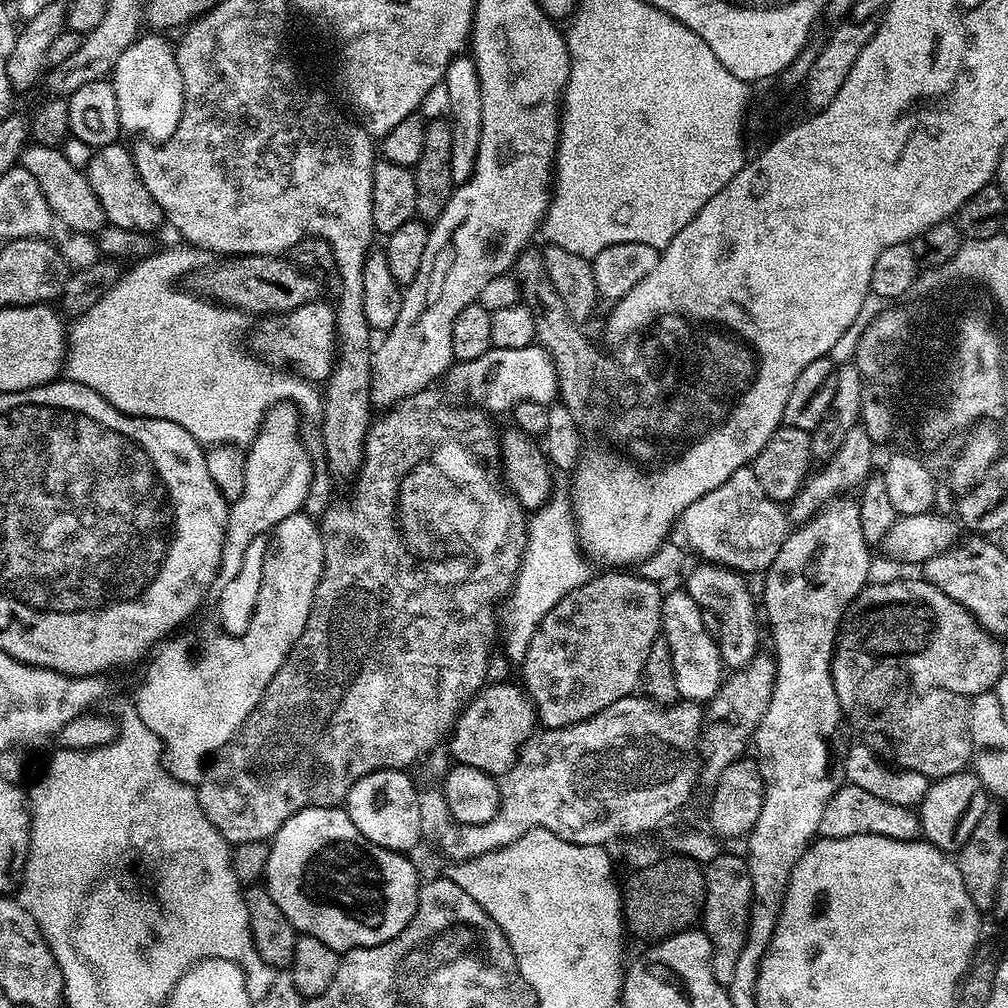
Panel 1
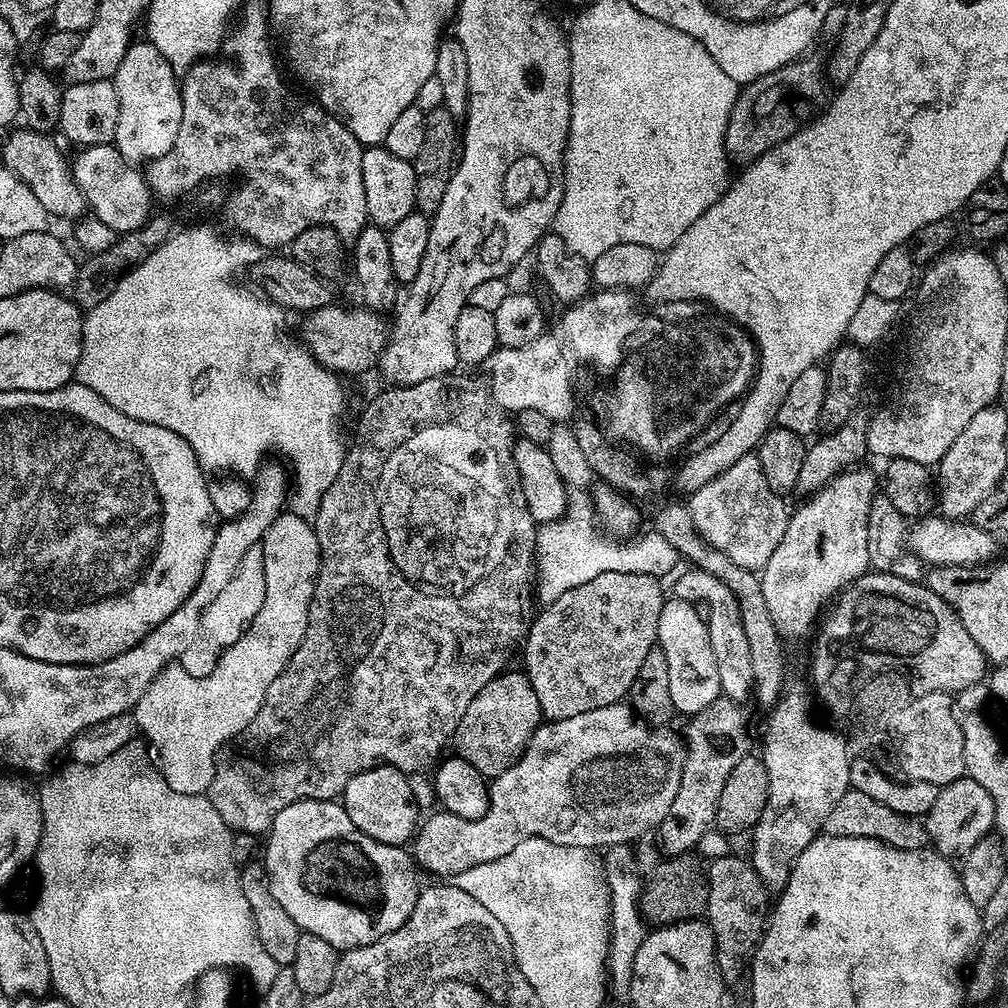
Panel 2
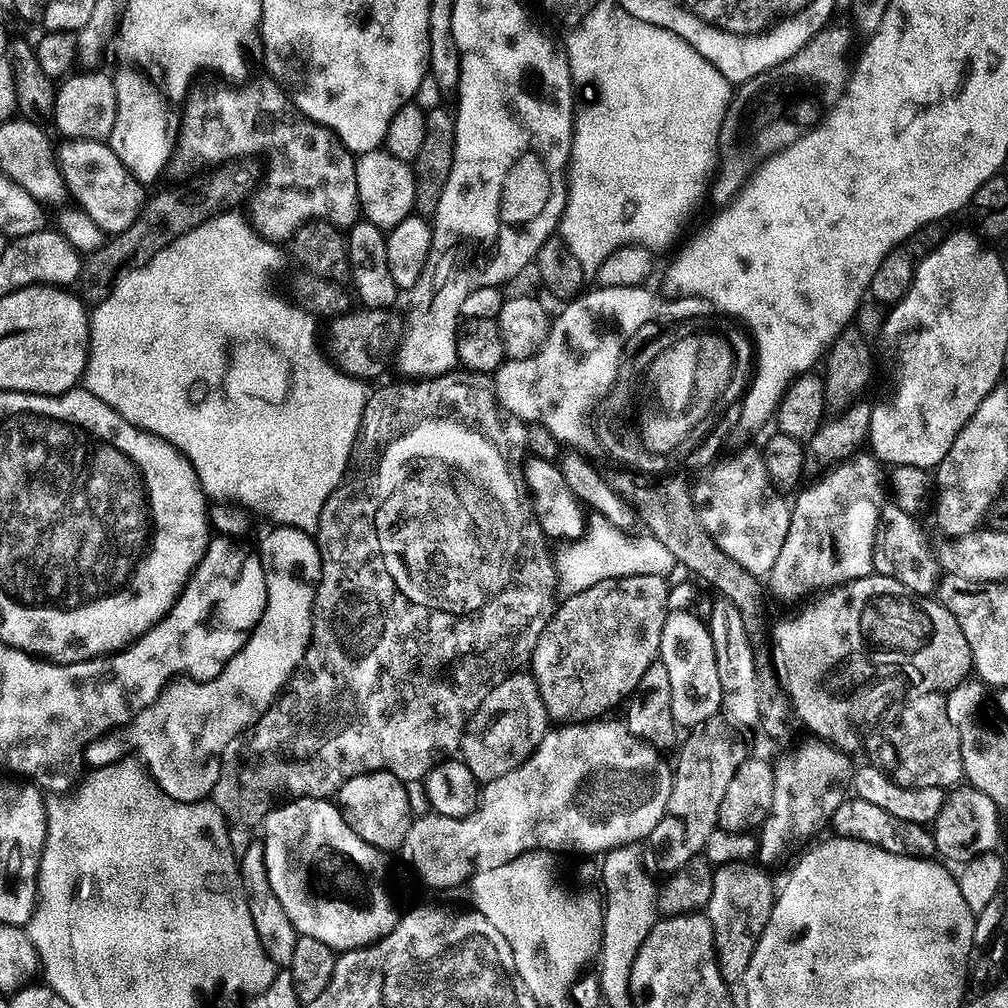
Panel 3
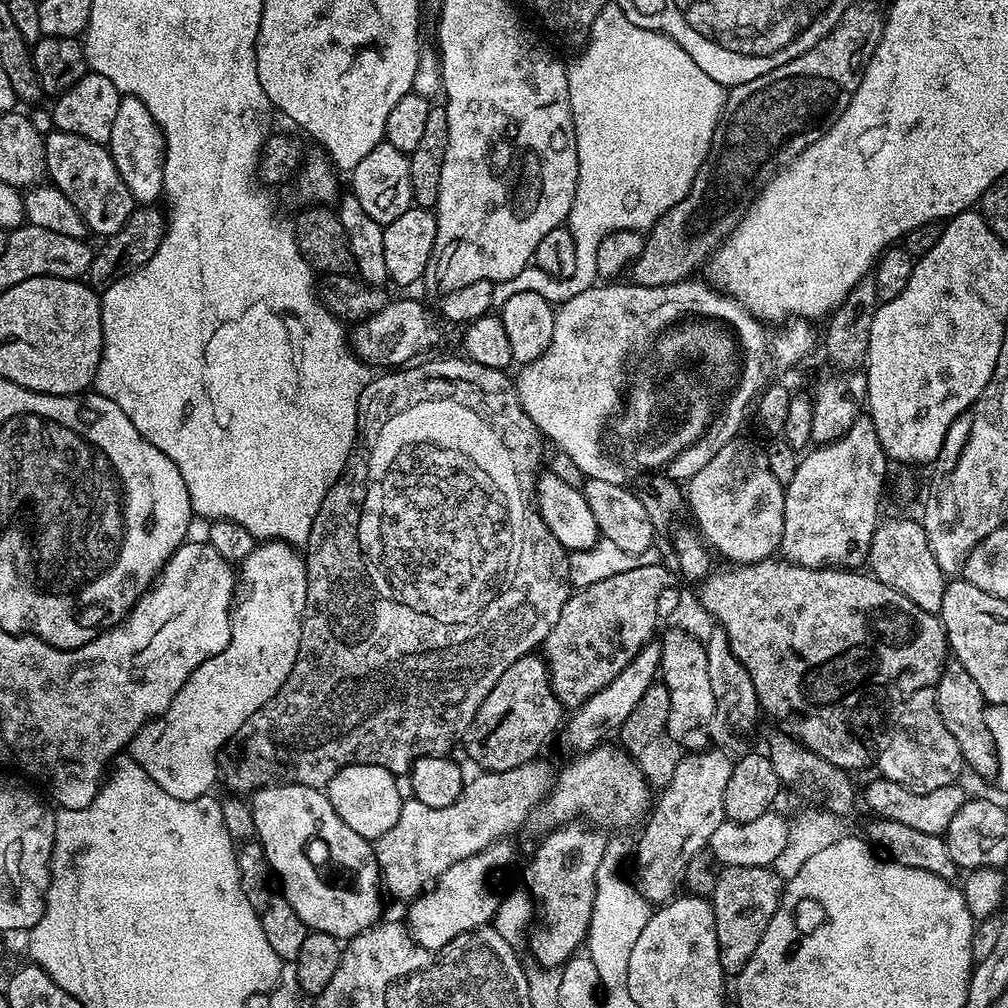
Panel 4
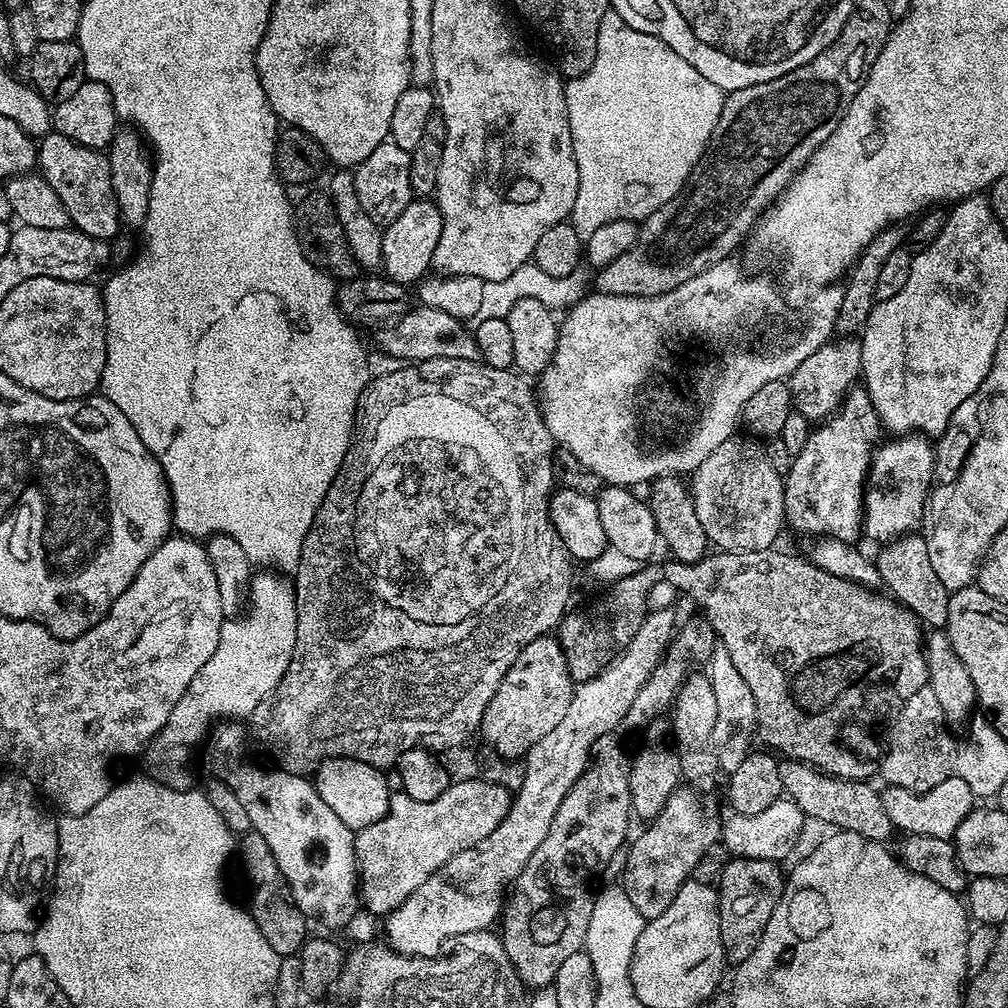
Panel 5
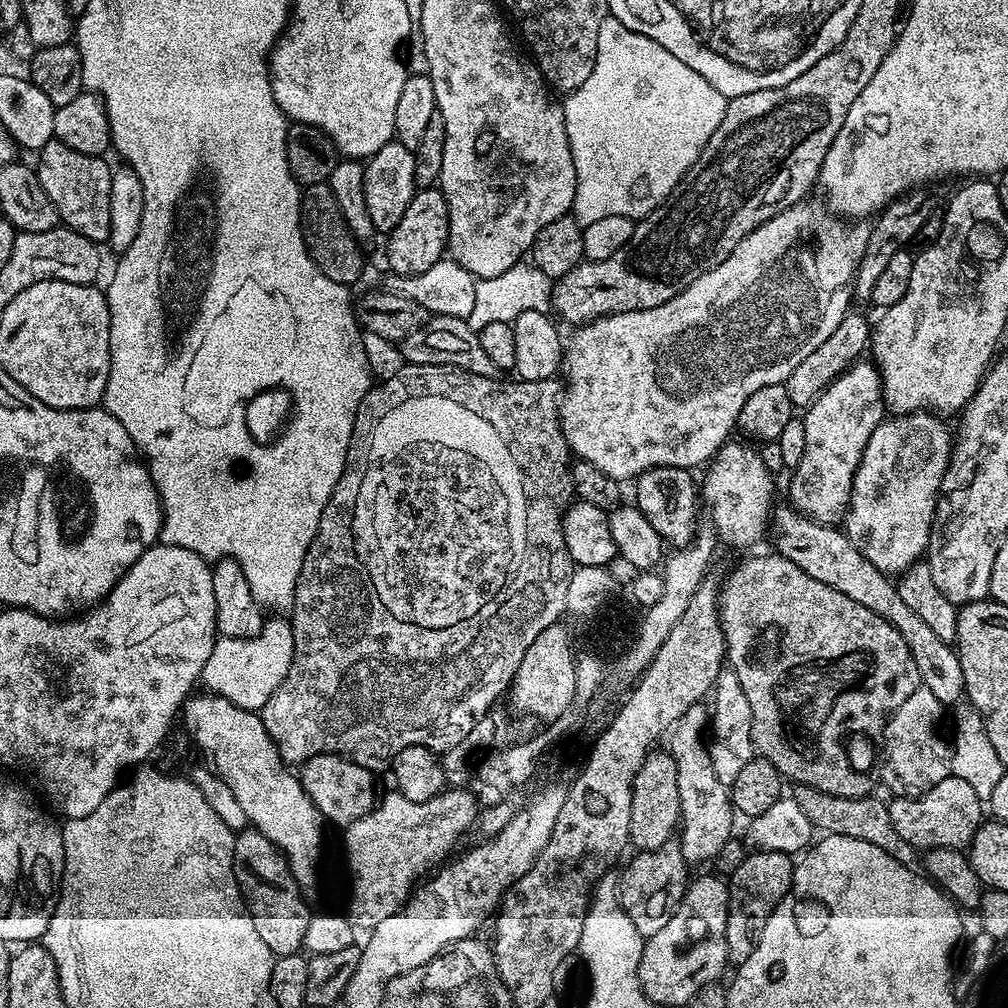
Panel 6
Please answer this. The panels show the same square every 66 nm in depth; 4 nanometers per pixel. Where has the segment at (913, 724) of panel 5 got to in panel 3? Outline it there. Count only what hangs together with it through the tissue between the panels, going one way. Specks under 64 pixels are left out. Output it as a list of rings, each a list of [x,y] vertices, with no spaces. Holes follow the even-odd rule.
[[[939,692],[926,694],[898,714],[890,747],[896,751],[896,769],[890,775],[898,786],[952,790],[964,780],[962,746],[954,722],[946,714],[946,702]]]

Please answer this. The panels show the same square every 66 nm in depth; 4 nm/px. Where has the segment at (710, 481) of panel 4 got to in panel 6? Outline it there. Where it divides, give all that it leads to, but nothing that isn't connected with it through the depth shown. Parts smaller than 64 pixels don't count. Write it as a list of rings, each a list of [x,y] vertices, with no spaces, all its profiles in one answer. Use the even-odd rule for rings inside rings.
[[[729,442],[721,446],[704,476],[704,490],[702,486],[702,504],[704,508],[708,507],[708,516],[712,519],[711,531],[732,548],[748,548],[763,536],[765,539],[770,528],[770,513],[774,508],[773,473],[768,471],[766,462],[762,462],[759,451],[755,447],[752,449],[751,443],[744,443]]]

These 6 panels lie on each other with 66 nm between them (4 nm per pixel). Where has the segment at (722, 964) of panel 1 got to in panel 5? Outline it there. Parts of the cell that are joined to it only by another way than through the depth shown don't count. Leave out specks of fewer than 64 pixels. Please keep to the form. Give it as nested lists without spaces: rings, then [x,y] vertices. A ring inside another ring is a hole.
[[[732,858],[718,879],[720,893],[720,925],[724,959],[729,965],[739,966],[754,954],[754,946],[770,922],[770,914],[778,906],[784,893],[785,873],[779,872],[777,861],[758,861],[757,858]]]

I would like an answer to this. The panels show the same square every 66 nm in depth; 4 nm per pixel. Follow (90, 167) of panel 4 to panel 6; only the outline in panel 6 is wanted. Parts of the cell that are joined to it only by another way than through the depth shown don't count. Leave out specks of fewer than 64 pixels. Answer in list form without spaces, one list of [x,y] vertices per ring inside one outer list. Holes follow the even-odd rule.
[[[55,138],[39,149],[38,156],[40,165],[35,165],[36,177],[42,182],[42,190],[46,190],[46,198],[54,202],[61,225],[72,228],[87,240],[107,241],[110,234],[110,182],[113,174],[113,169],[108,168],[107,159],[78,154],[78,150],[70,150],[70,146]]]

